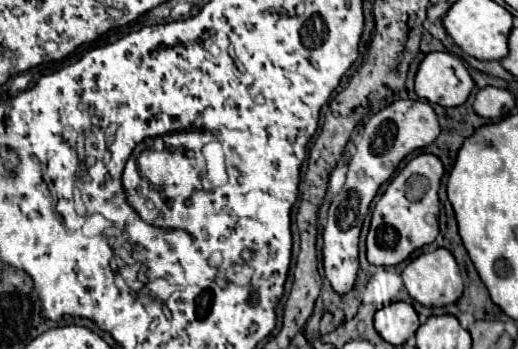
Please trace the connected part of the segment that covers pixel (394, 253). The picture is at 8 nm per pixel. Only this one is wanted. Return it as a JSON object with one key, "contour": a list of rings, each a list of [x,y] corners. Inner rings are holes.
{"contour":[[[419,154],[391,180],[385,194],[377,200],[371,228],[367,234],[367,260],[375,266],[395,266],[407,260],[415,250],[431,244],[439,234],[439,184],[443,164],[433,154]]]}

